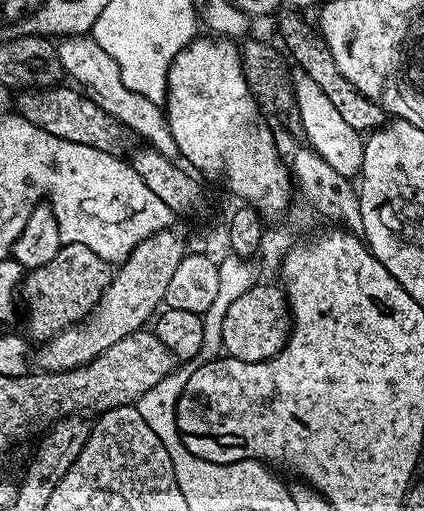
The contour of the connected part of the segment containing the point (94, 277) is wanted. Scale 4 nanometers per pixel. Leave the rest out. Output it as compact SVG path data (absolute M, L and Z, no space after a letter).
M65 244L58 254L44 266L29 271L22 280L22 308L28 311L27 335L33 341L51 340L62 330L85 320L100 303L106 286L114 275L113 265L108 264L90 246Z

